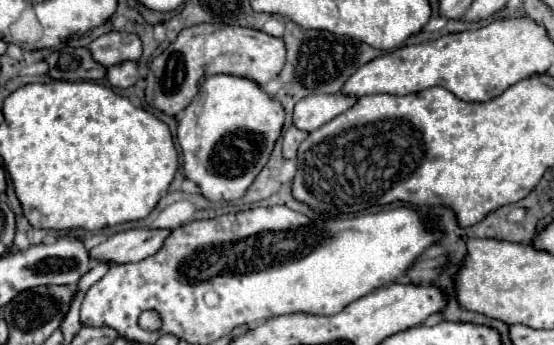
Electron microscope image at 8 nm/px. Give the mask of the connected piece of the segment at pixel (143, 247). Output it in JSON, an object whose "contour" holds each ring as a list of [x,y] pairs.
{"contour":[[[130,229],[116,233],[108,241],[100,243],[98,247],[90,249],[92,259],[102,259],[108,263],[130,263],[146,259],[148,255],[154,255],[160,251],[160,247],[166,243],[172,231],[168,229]]]}

